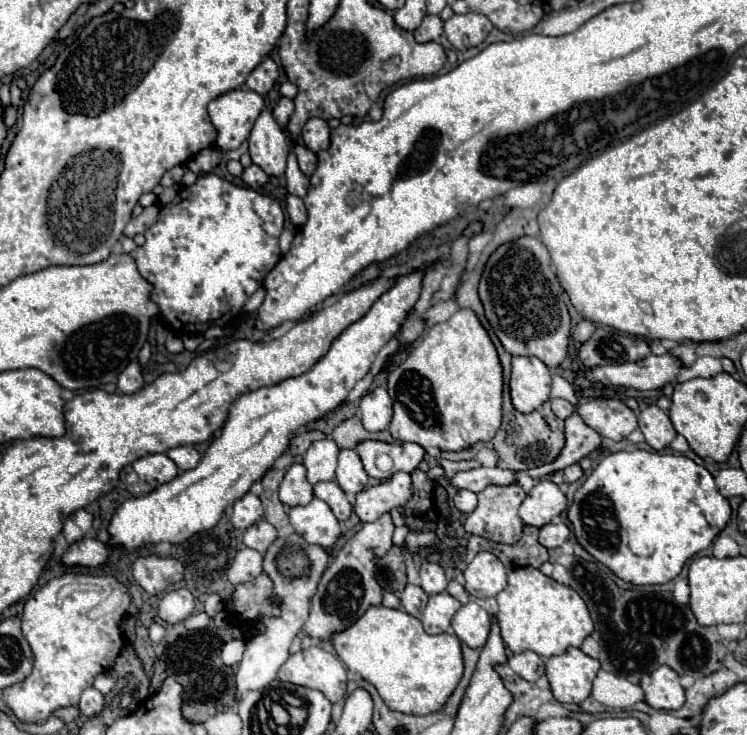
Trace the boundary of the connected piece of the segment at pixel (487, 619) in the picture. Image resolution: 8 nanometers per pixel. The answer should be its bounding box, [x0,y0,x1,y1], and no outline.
[451,601,491,649]

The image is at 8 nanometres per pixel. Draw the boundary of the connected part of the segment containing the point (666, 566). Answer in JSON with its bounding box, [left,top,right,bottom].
[567,449,731,585]

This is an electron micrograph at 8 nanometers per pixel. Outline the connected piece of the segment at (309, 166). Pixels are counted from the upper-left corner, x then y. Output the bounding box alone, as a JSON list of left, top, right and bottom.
[290,143,317,177]

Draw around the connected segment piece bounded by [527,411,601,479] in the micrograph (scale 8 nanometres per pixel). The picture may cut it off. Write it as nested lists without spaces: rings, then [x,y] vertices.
[[[575,411],[571,417],[565,419],[565,447],[561,455],[549,465],[527,471],[527,475],[531,475],[533,479],[539,479],[539,477],[545,477],[547,473],[565,469],[573,463],[579,463],[583,457],[593,453],[599,445],[601,445],[601,435],[595,429],[591,429]]]

